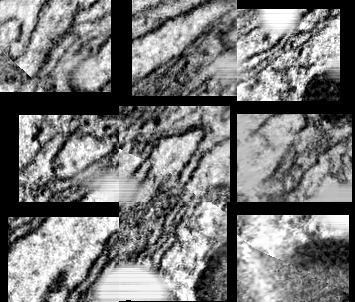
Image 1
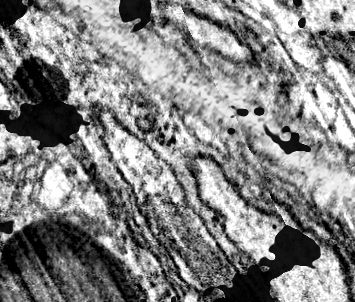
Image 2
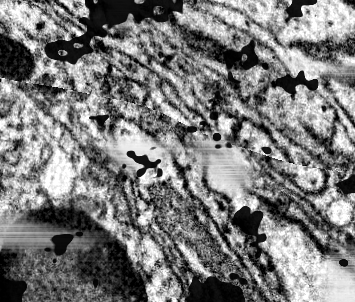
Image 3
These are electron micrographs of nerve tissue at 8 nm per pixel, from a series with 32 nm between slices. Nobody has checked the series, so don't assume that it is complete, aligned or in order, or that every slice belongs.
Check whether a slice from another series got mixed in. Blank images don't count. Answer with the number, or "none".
none

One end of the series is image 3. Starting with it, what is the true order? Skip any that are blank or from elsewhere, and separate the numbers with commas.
3, 2, 1

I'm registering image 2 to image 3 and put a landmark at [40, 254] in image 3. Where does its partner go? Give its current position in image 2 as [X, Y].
[37, 267]

